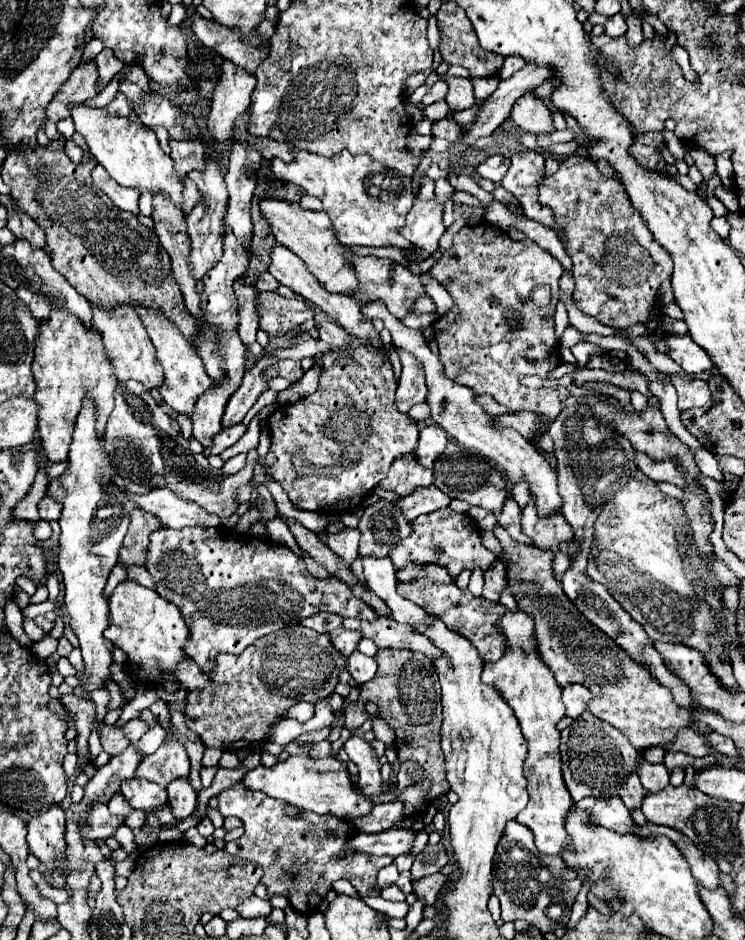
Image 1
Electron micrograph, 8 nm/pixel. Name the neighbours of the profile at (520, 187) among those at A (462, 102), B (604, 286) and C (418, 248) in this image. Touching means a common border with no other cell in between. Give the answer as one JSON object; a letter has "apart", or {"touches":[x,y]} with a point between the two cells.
{"A":"apart","B":{"touches":[549,208]},"C":"apart"}

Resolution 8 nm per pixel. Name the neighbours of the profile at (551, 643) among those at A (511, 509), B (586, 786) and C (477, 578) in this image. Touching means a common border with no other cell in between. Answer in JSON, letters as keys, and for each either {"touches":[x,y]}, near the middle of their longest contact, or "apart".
{"A":{"touches":[511,535]},"B":{"touches":[615,728]},"C":"apart"}

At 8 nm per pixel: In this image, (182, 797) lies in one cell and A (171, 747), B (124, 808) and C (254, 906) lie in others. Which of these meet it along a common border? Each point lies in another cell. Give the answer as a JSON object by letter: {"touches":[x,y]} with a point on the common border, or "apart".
{"A":{"touches":[175,779]},"B":"apart","C":"apart"}

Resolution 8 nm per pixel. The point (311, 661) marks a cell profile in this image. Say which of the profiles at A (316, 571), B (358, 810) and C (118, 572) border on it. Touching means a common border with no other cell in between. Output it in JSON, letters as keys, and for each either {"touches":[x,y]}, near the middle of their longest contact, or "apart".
{"A":"apart","B":{"touches":[268,766]},"C":"apart"}

